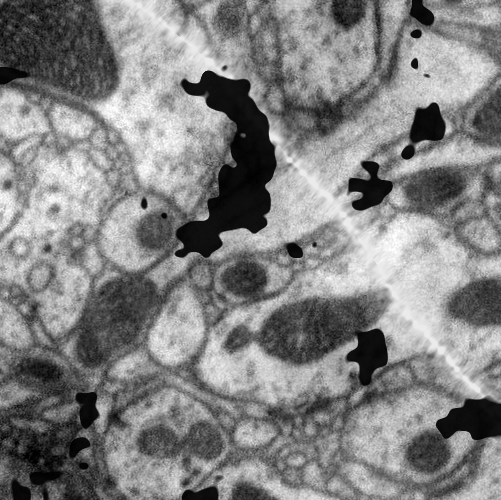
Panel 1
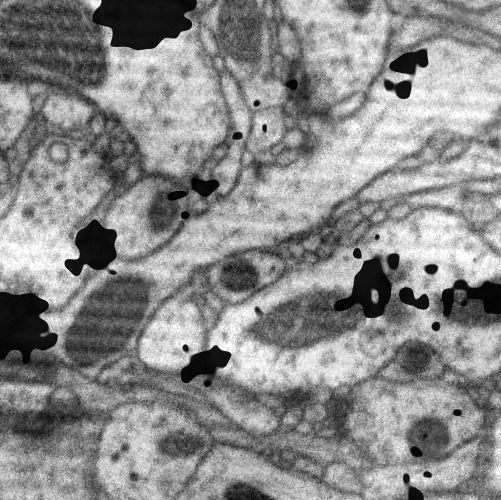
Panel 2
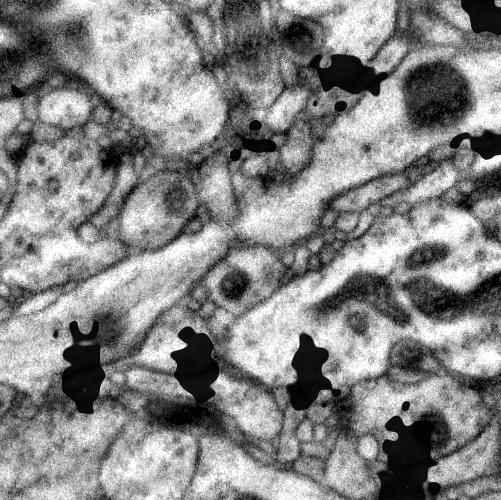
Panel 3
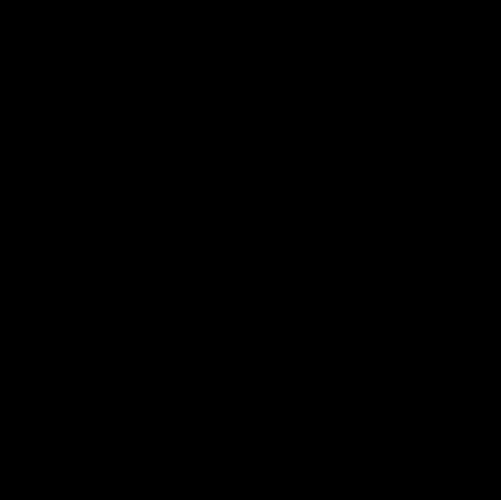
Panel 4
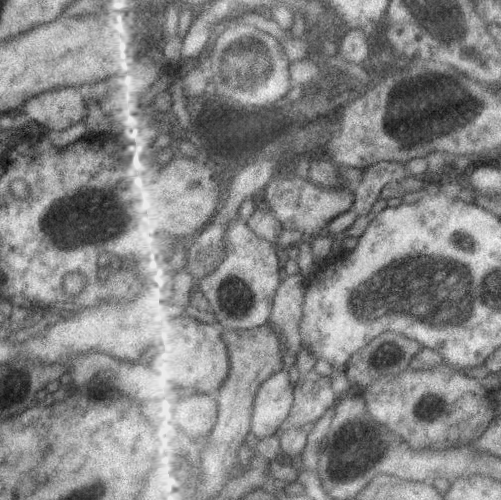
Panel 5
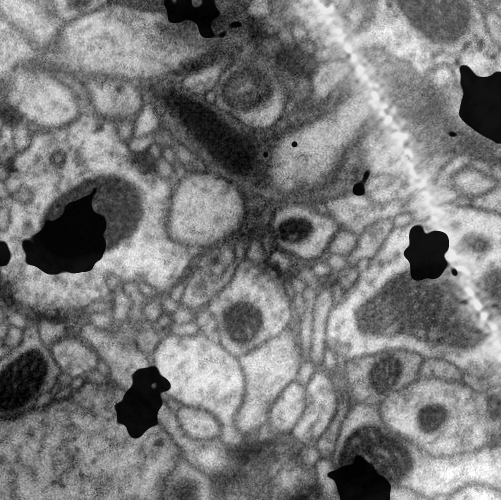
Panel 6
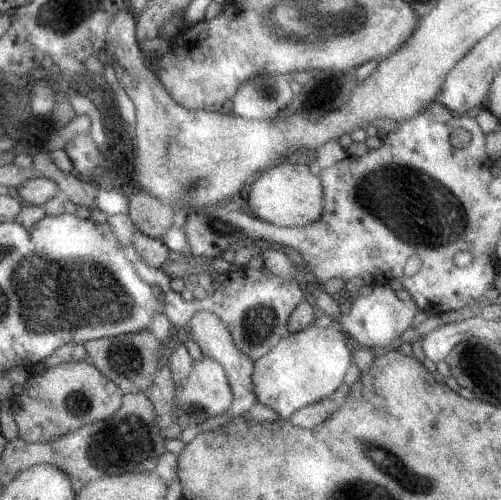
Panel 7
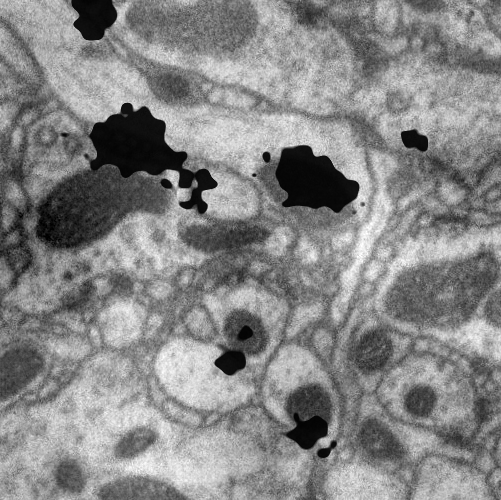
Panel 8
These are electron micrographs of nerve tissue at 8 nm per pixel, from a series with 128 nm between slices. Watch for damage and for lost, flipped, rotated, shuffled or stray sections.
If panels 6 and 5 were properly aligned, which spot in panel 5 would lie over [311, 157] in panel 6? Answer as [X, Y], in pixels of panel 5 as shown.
[305, 141]

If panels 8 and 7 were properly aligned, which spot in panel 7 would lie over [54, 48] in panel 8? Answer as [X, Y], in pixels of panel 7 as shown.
[446, 48]

